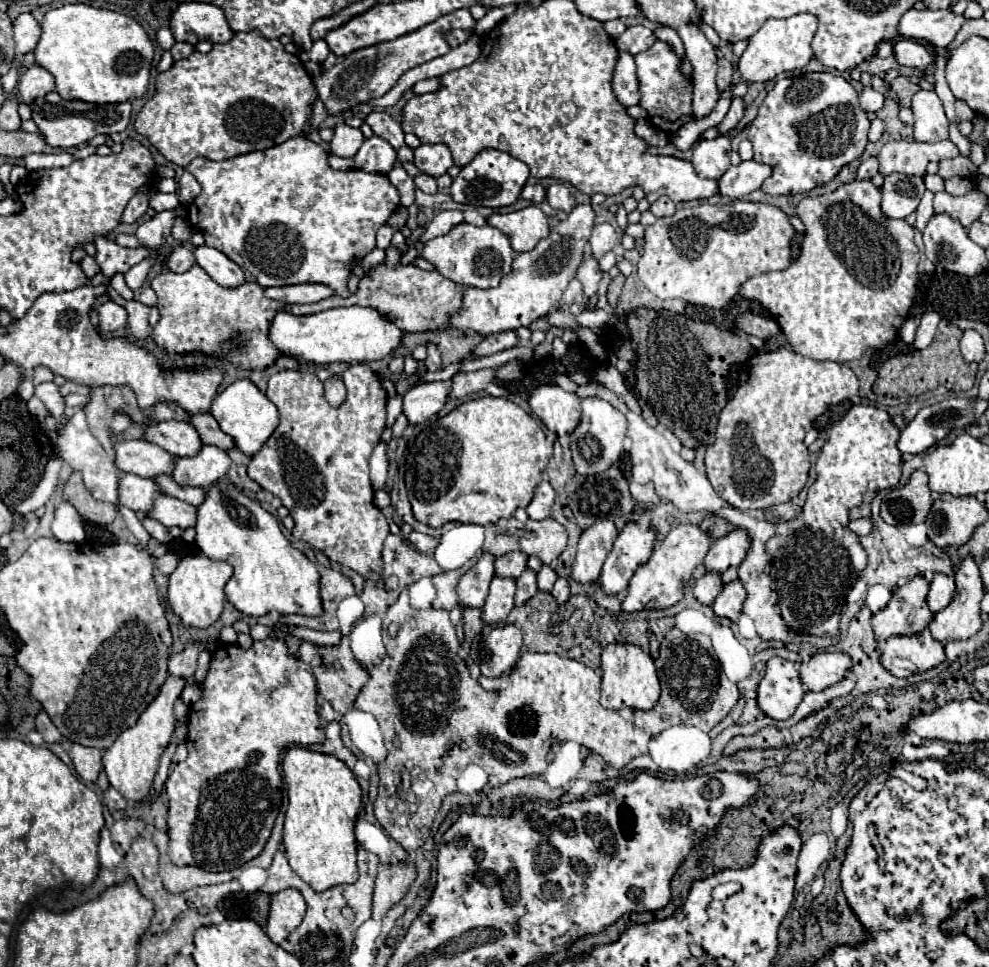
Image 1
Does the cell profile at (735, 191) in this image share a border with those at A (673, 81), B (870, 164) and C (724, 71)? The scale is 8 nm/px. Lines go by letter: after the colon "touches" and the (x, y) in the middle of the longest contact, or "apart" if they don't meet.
A: apart
B: apart
C: apart

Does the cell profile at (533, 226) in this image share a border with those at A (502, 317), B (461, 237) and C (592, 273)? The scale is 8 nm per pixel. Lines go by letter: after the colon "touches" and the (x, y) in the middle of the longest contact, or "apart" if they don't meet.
A: touches (537, 242)
B: touches (504, 234)
C: apart

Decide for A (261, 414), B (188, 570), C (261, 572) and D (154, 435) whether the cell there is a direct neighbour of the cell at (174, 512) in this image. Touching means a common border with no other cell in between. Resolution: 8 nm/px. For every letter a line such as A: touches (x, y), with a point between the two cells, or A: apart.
A: apart
B: apart
C: touches (195, 516)
D: apart

